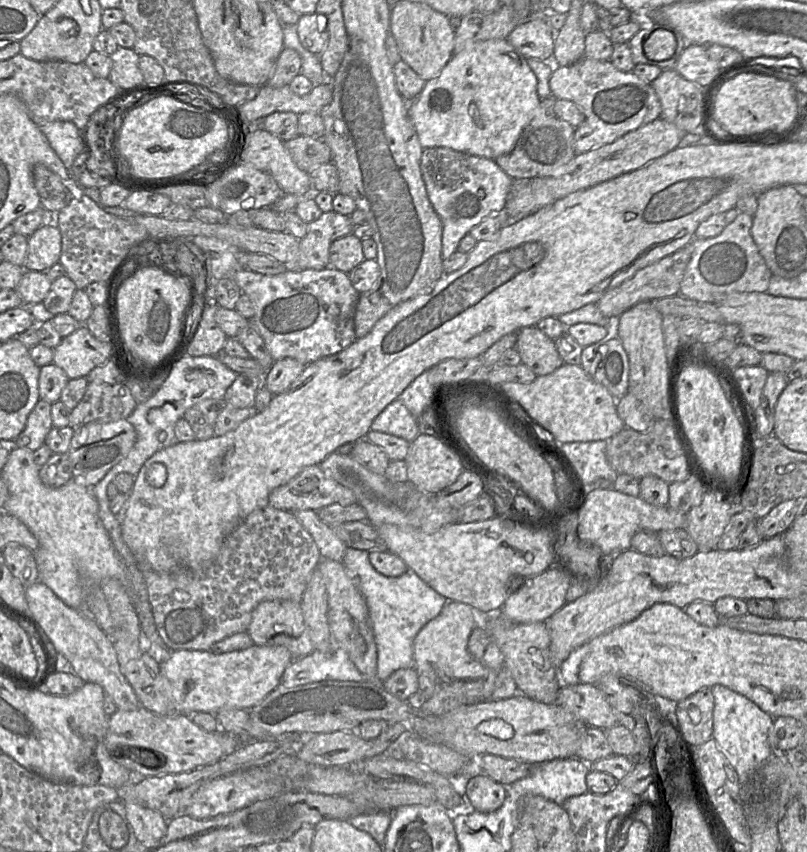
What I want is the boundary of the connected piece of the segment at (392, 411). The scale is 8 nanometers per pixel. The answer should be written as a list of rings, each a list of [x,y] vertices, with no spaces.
[[[399,398],[386,406],[373,420],[370,429],[403,438],[410,443],[420,433],[417,418]]]

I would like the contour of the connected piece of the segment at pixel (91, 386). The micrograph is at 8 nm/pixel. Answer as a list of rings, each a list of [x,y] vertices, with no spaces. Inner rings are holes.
[[[88,382],[84,396],[70,413],[70,426],[77,428],[88,422],[126,419],[136,407],[124,383]]]

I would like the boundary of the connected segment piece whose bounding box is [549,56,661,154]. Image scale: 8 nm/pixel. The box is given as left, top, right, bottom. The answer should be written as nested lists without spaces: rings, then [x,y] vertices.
[[[584,56],[569,66],[555,66],[549,86],[551,96],[574,102],[585,116],[574,133],[573,145],[577,154],[610,144],[661,116],[661,103],[651,84],[632,71],[617,69],[610,60],[600,61]]]

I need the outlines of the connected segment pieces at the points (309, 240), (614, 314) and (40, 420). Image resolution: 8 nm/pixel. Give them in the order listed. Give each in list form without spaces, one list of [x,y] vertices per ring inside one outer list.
[[[335,211],[322,213],[315,221],[310,222],[307,228],[307,234],[300,239],[298,259],[294,263],[294,268],[289,269],[314,269],[322,270],[330,266],[329,250],[331,244],[338,238],[350,235],[355,226],[350,216],[346,216]]]
[[[692,242],[673,254],[638,270],[631,278],[603,295],[596,306],[608,318],[619,318],[627,309],[643,301],[652,301],[679,294],[685,269],[691,258]]]
[[[40,399],[28,415],[24,430],[15,439],[17,448],[27,447],[32,451],[45,444],[46,437],[54,427],[52,424],[51,406]]]

